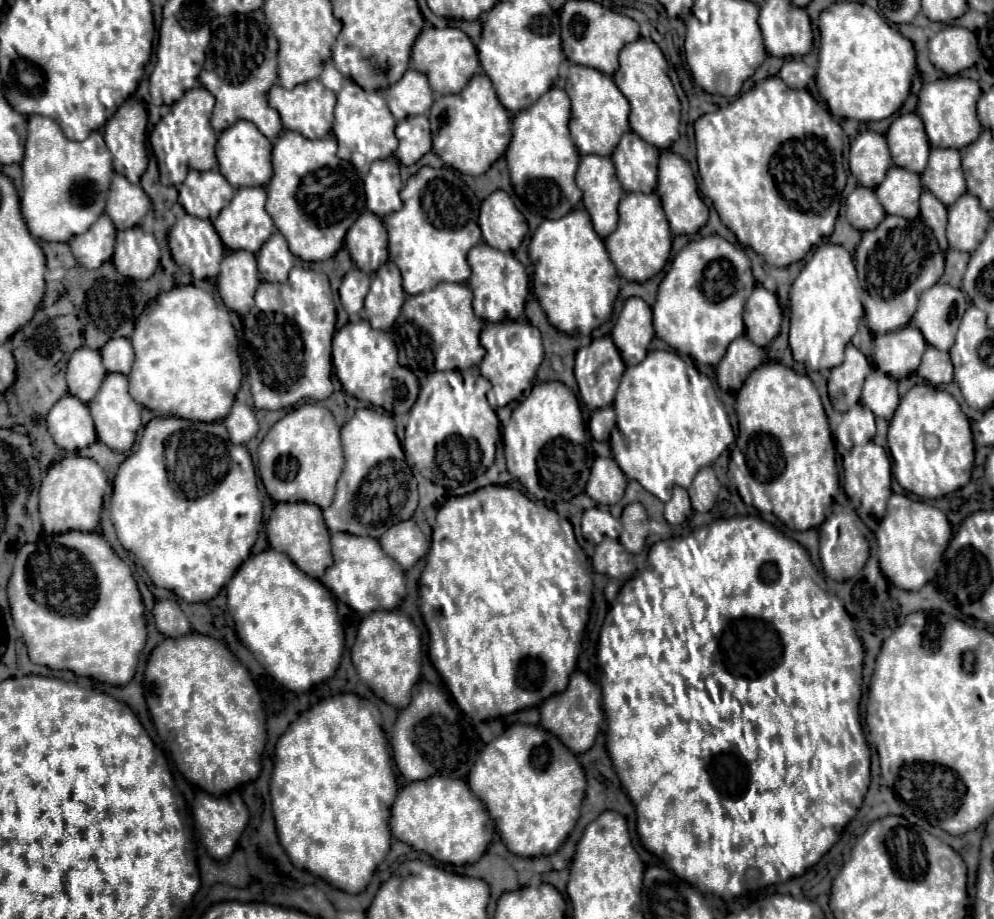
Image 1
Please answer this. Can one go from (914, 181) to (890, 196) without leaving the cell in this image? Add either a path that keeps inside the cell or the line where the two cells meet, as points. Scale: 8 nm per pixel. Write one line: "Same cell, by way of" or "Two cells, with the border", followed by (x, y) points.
Same cell, by way of (902, 189)

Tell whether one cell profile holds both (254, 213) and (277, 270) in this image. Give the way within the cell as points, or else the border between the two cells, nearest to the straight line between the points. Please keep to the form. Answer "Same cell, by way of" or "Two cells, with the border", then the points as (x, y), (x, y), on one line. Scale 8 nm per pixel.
Two cells, with the border (254, 253), (257, 253), (263, 247), (263, 244), (266, 244), (267, 240), (270, 239), (270, 237), (274, 234), (274, 231), (277, 230)

